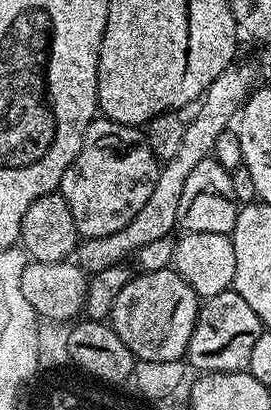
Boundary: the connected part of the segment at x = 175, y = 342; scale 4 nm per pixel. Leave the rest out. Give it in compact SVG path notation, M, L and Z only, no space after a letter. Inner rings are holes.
M171 267L133 276L112 304L110 324L133 357L142 361L178 361L188 352L190 335L200 314L201 298Z

